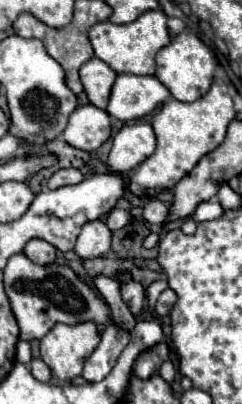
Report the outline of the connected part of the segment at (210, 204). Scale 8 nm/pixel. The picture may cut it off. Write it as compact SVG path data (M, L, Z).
M207 200L201 202L195 210L195 222L205 222L205 220L215 220L223 214L223 208L219 206L217 200Z

